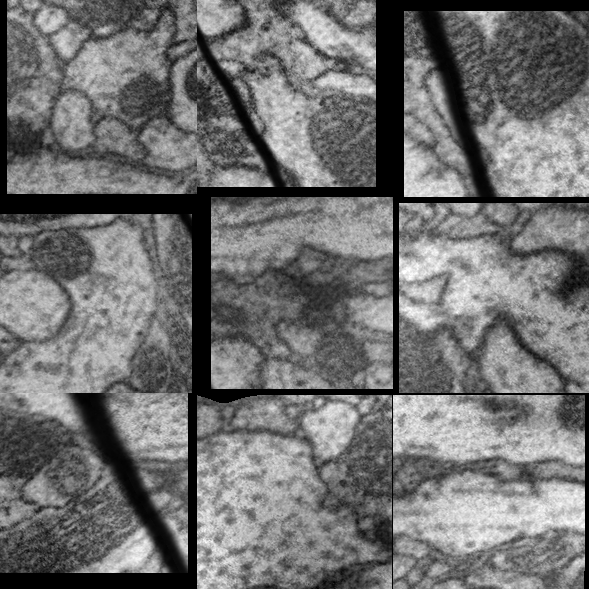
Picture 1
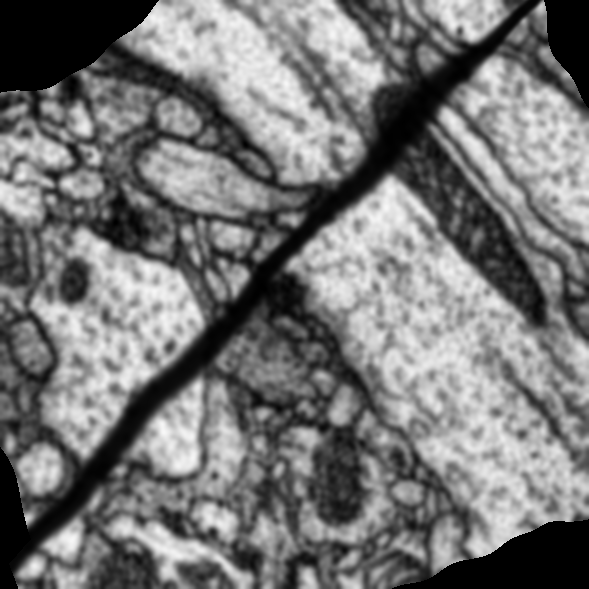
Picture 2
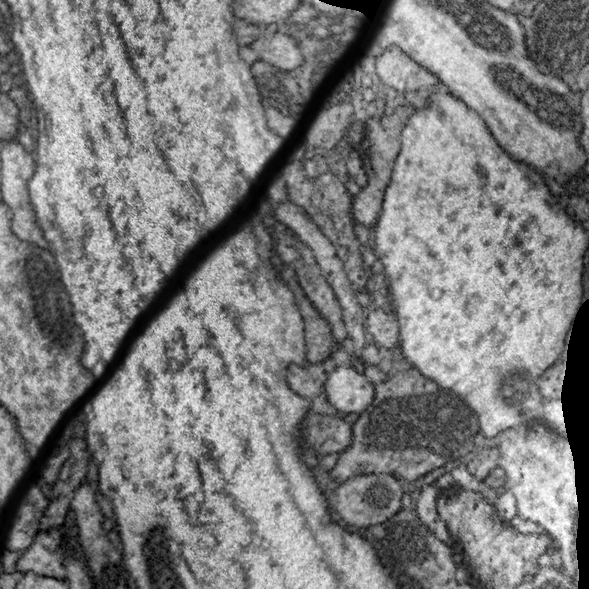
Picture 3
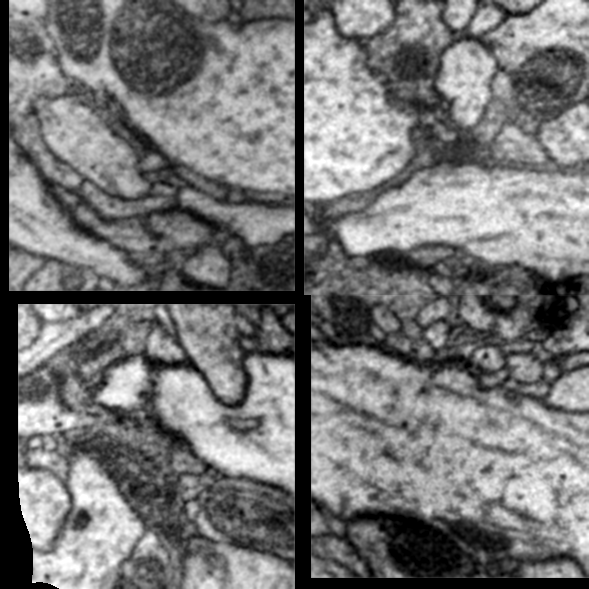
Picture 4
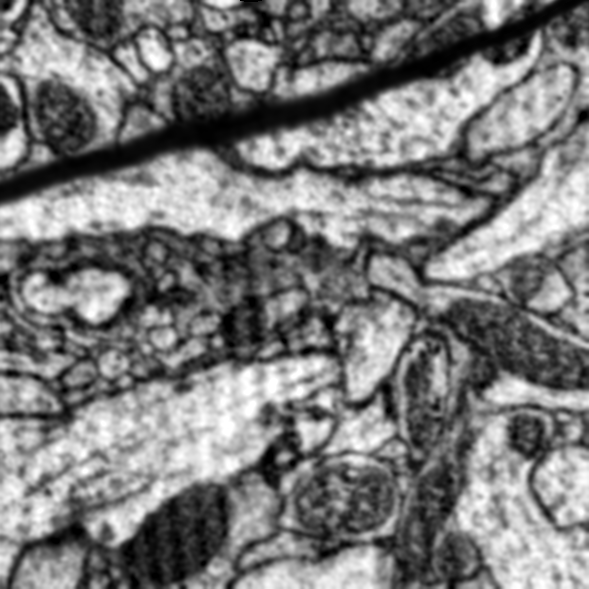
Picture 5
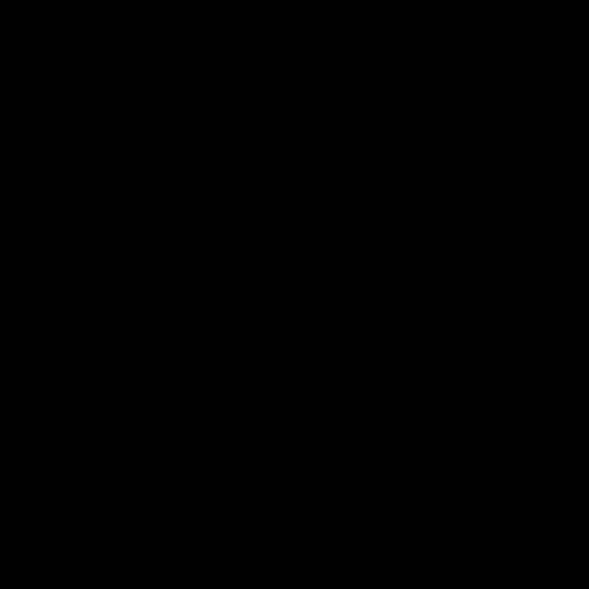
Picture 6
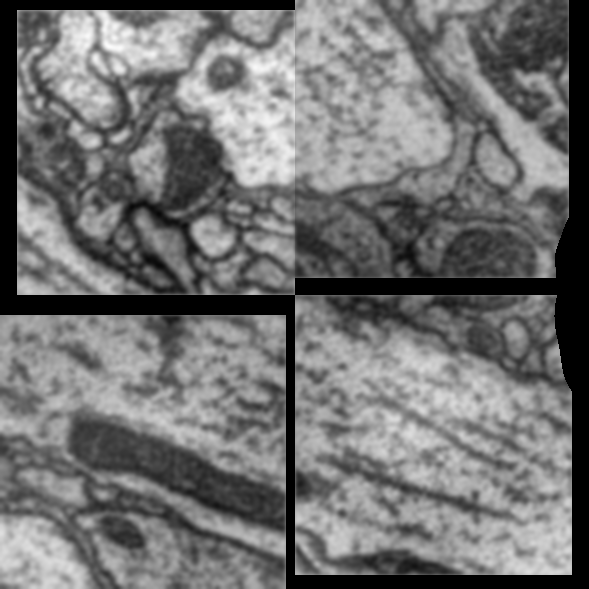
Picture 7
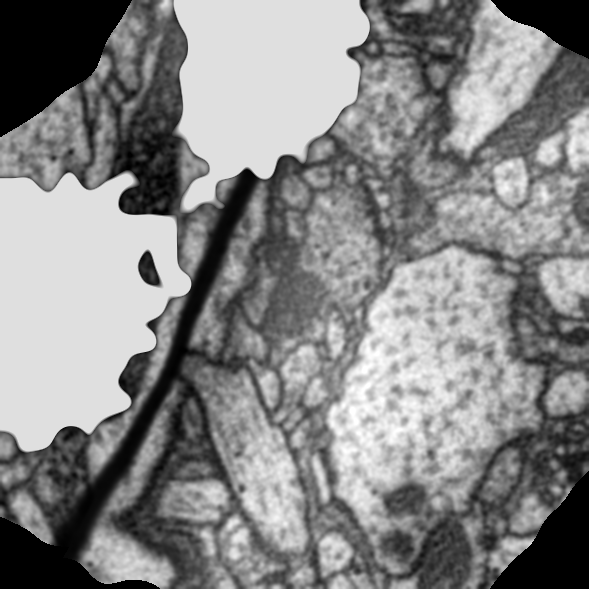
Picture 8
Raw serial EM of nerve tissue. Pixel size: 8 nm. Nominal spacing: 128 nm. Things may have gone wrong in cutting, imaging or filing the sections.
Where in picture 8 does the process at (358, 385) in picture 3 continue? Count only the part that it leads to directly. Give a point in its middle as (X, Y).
(269, 384)

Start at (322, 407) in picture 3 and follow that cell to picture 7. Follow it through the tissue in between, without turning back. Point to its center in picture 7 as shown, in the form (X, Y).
(226, 275)

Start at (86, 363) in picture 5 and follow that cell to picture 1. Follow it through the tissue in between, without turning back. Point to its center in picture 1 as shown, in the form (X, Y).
(502, 213)

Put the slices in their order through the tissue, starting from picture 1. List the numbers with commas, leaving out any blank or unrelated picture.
1, 5, 4, 8, 2, 7, 3

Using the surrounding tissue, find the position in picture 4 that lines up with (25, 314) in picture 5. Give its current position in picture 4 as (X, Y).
(573, 320)

